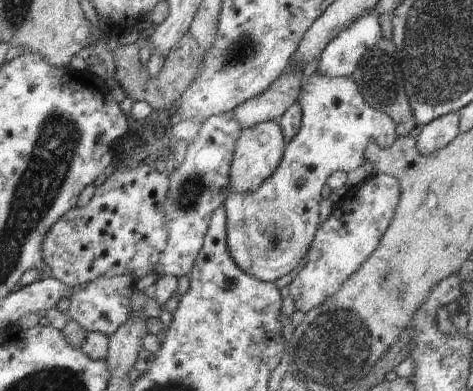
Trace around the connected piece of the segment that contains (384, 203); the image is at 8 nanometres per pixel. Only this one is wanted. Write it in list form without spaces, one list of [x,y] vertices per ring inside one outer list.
[[[372,174],[361,185],[350,189],[332,206],[332,211],[316,230],[308,250],[307,263],[288,286],[289,295],[299,312],[309,310],[333,296],[379,246],[392,221],[400,199],[400,182],[391,175]]]

